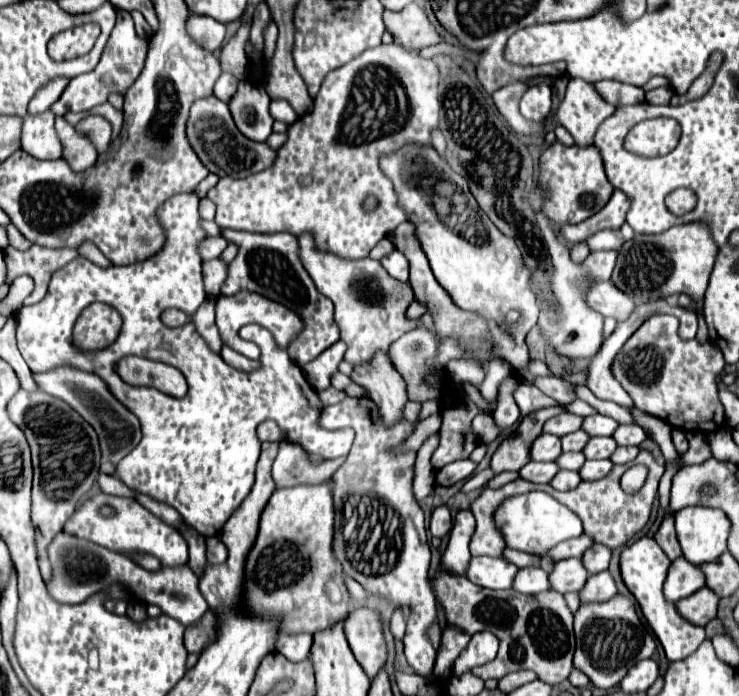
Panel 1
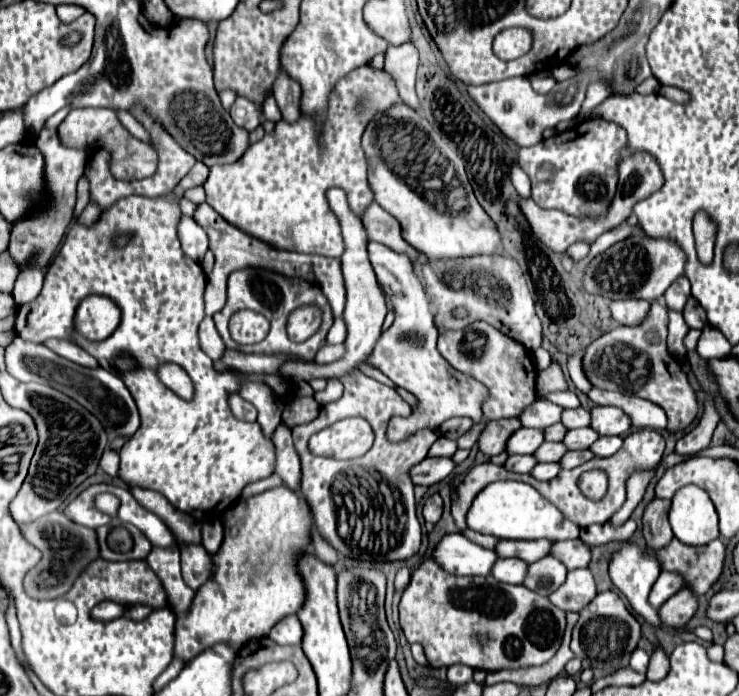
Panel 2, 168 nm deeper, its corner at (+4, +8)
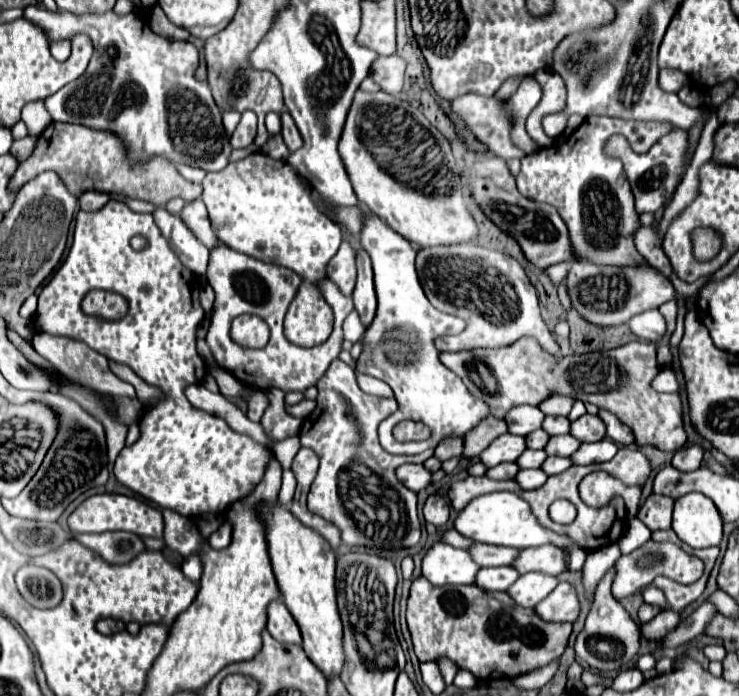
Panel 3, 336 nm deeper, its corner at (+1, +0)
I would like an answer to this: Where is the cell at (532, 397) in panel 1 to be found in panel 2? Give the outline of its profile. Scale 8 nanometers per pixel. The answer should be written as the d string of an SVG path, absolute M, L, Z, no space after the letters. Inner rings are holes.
M570 390L548 394L548 400L550 400L550 402L554 402L554 404L558 404L560 408L576 408L576 406L580 406L578 396L576 396L574 392L570 392Z

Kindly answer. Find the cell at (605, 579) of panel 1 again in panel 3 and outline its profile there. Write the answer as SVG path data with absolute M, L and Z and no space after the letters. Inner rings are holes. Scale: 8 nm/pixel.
M561 582L555 592L547 596L547 600L535 606L535 610L539 612L539 616L551 622L575 622L581 610L575 586L569 582Z

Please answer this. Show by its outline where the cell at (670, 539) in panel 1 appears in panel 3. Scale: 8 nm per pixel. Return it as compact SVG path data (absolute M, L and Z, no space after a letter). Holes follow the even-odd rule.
M651 494L639 510L639 520L651 530L669 530L671 528L671 514L673 514L673 500L667 496Z

